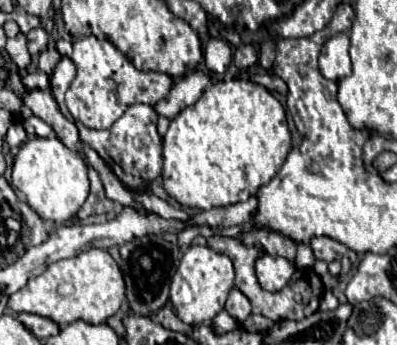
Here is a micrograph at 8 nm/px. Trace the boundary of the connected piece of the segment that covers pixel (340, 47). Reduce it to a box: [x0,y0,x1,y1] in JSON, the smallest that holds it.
[320,33,352,81]

